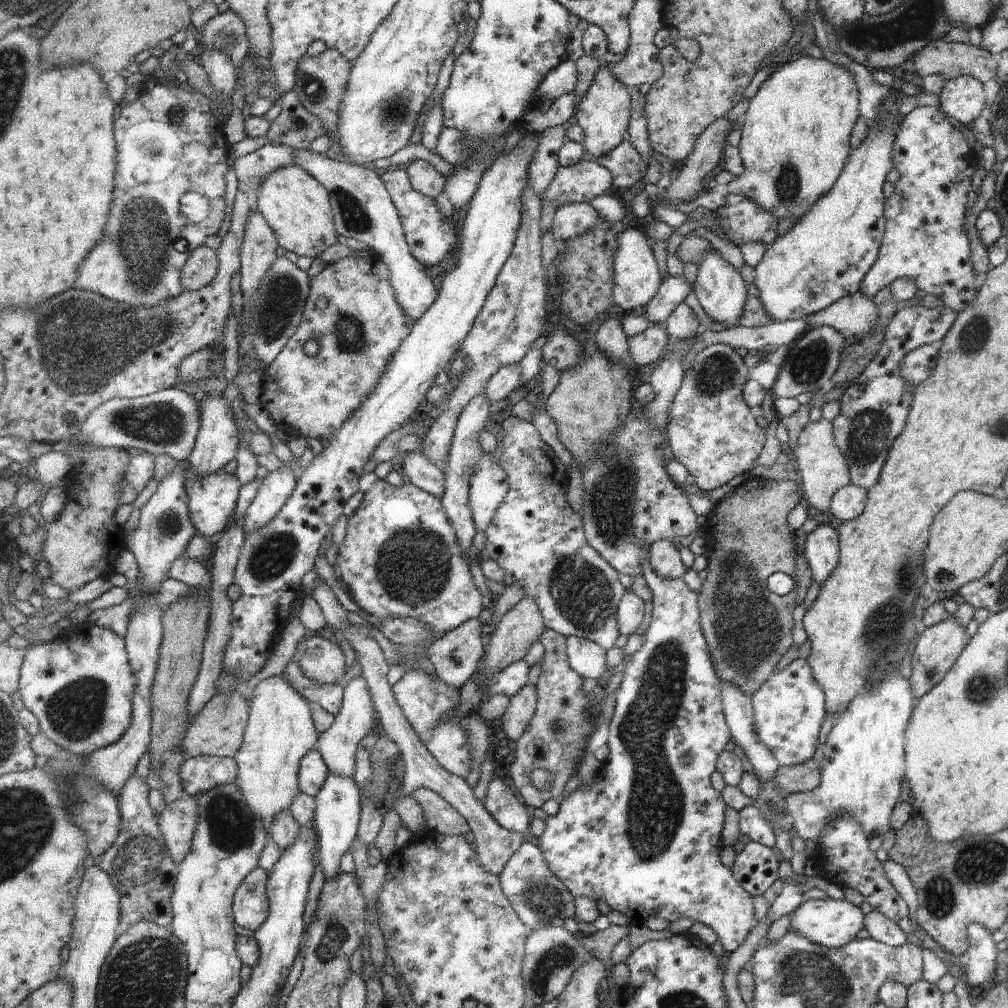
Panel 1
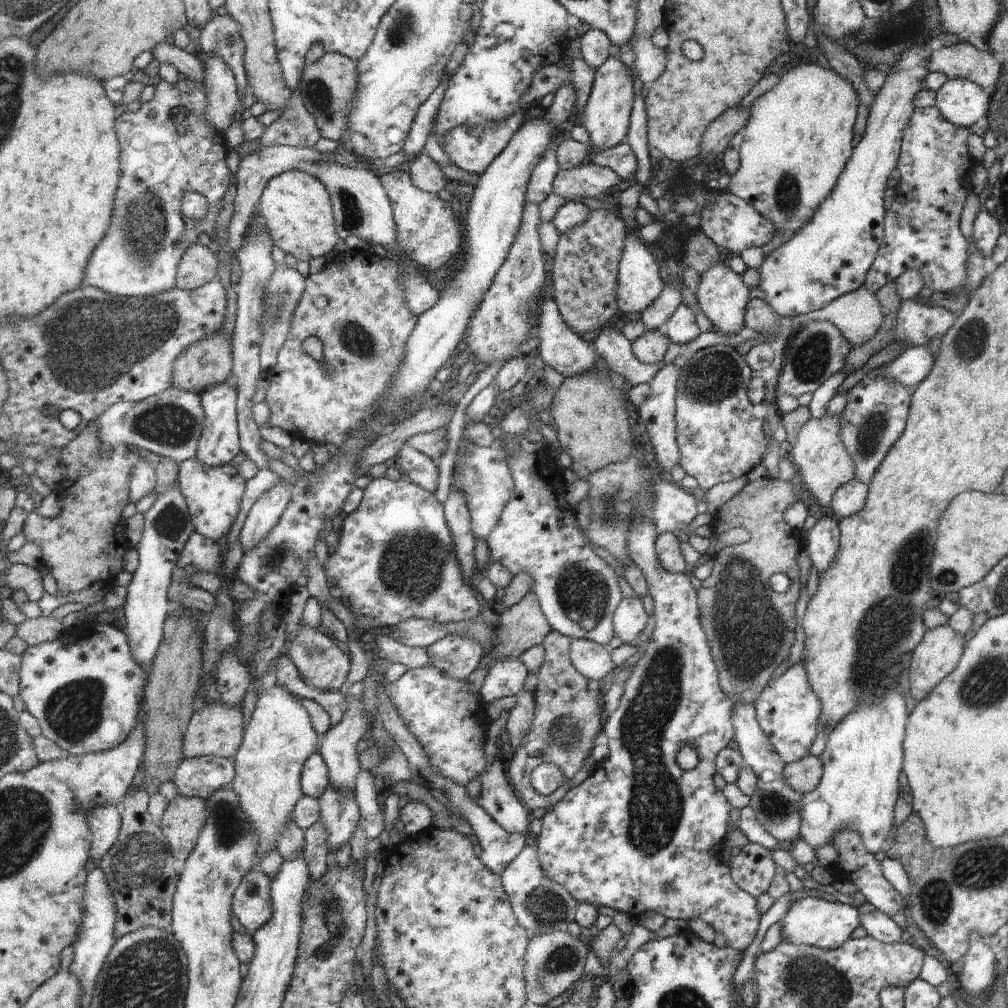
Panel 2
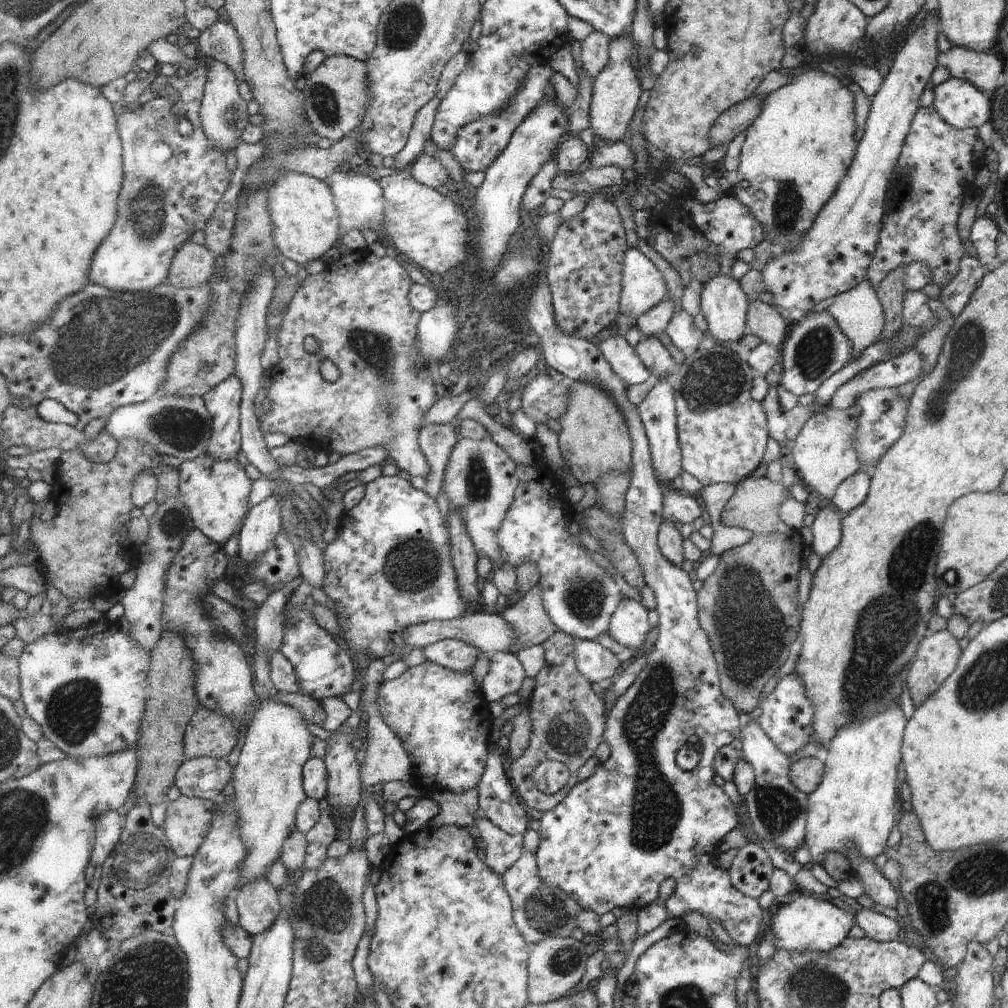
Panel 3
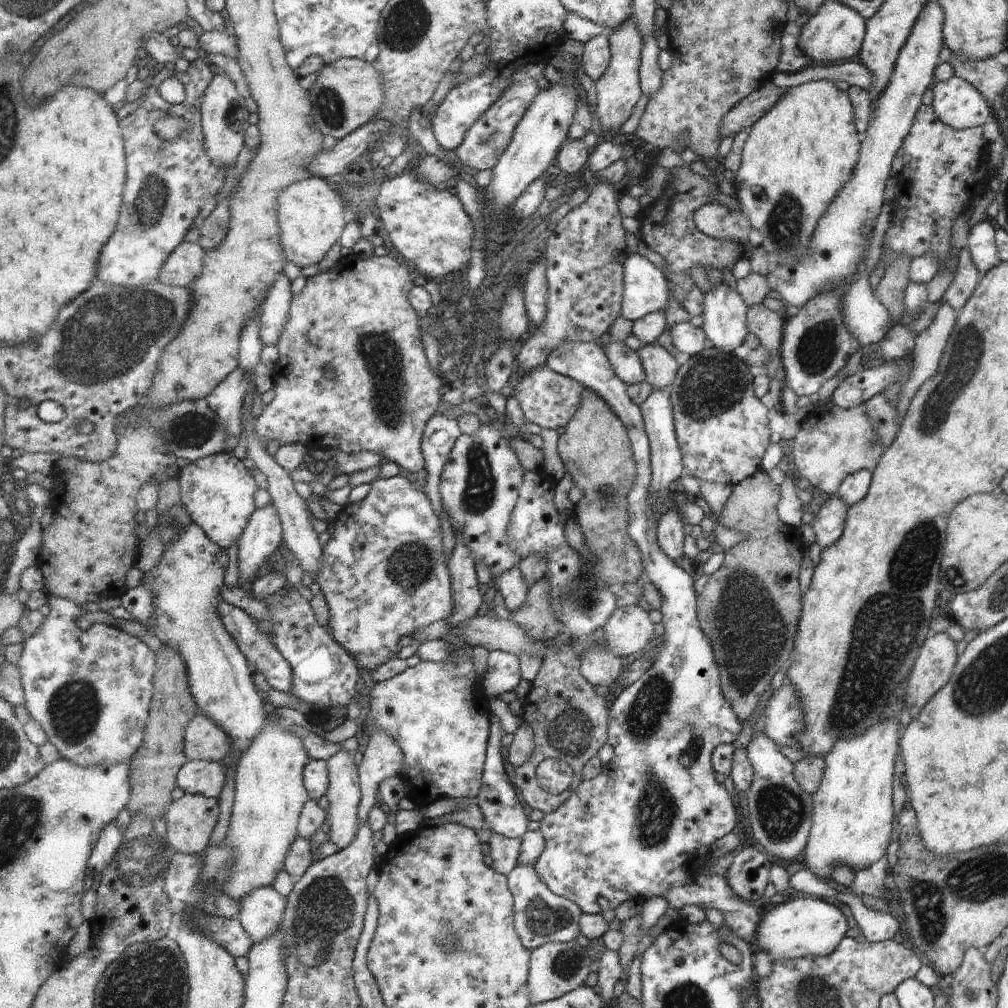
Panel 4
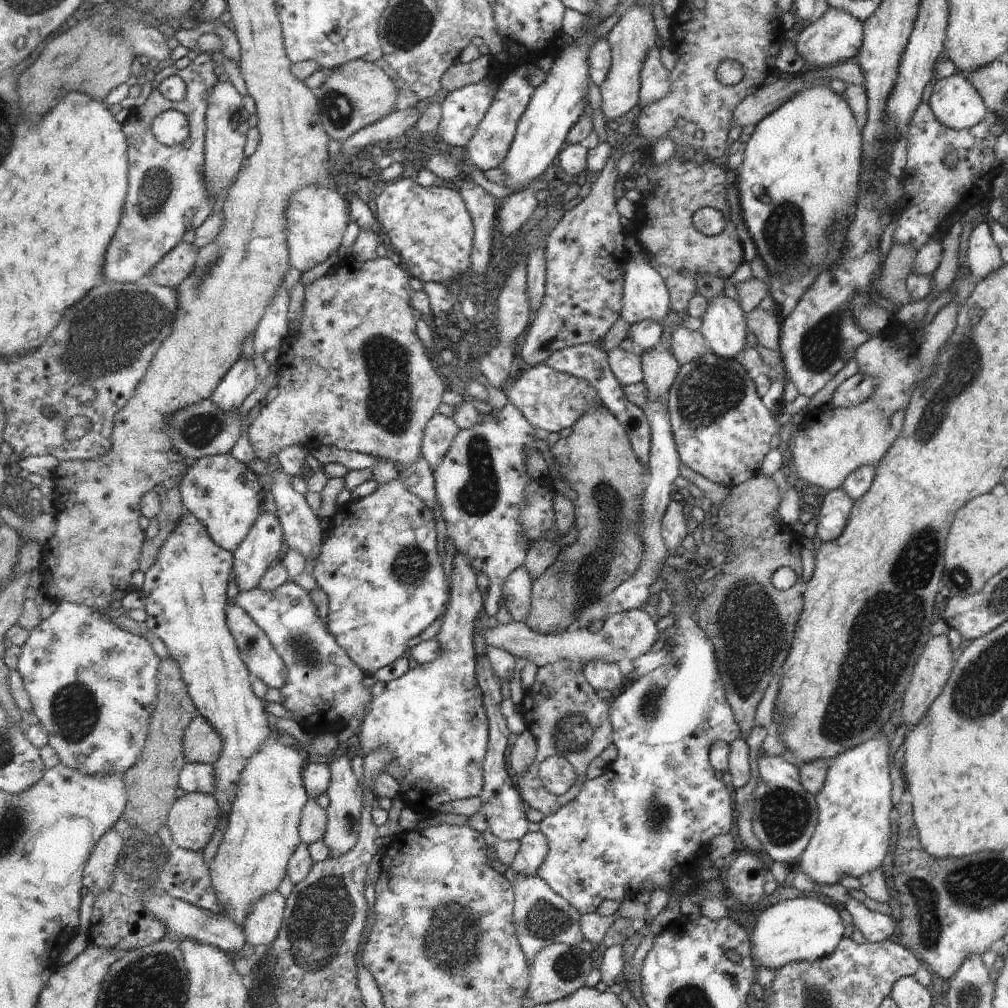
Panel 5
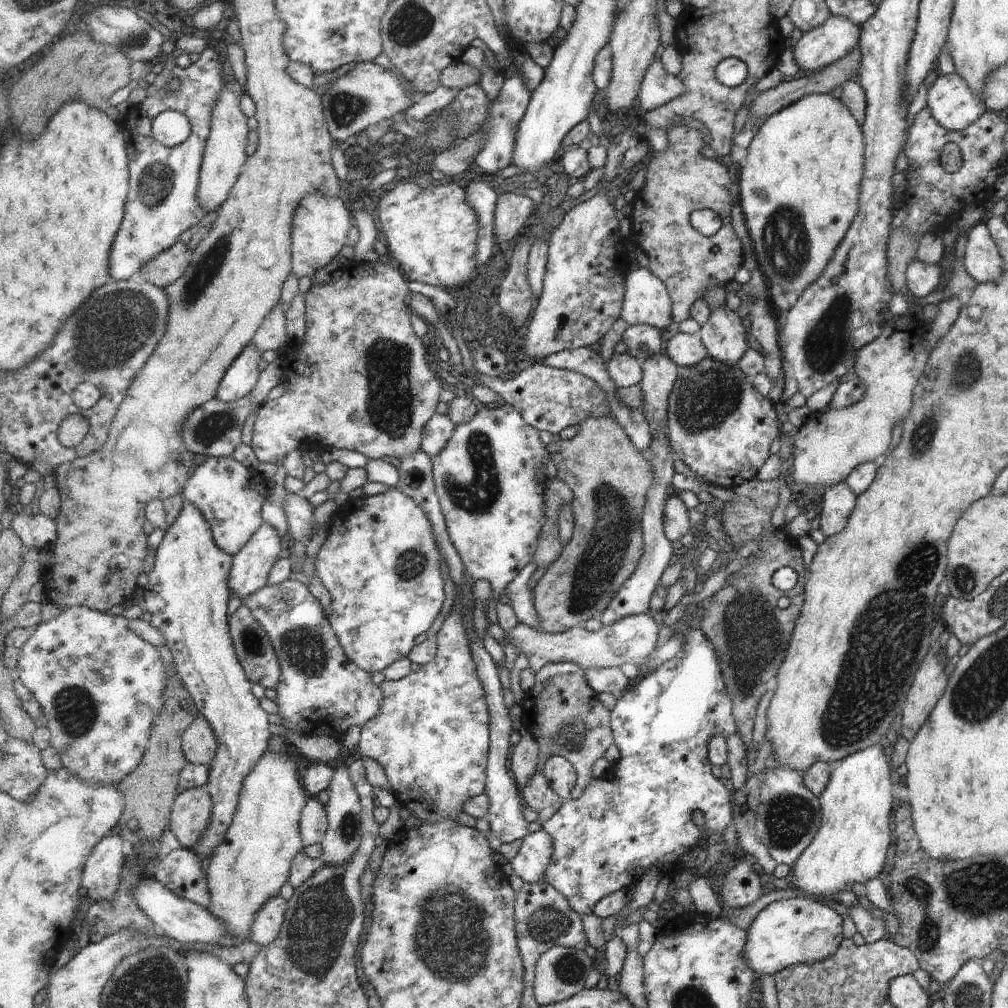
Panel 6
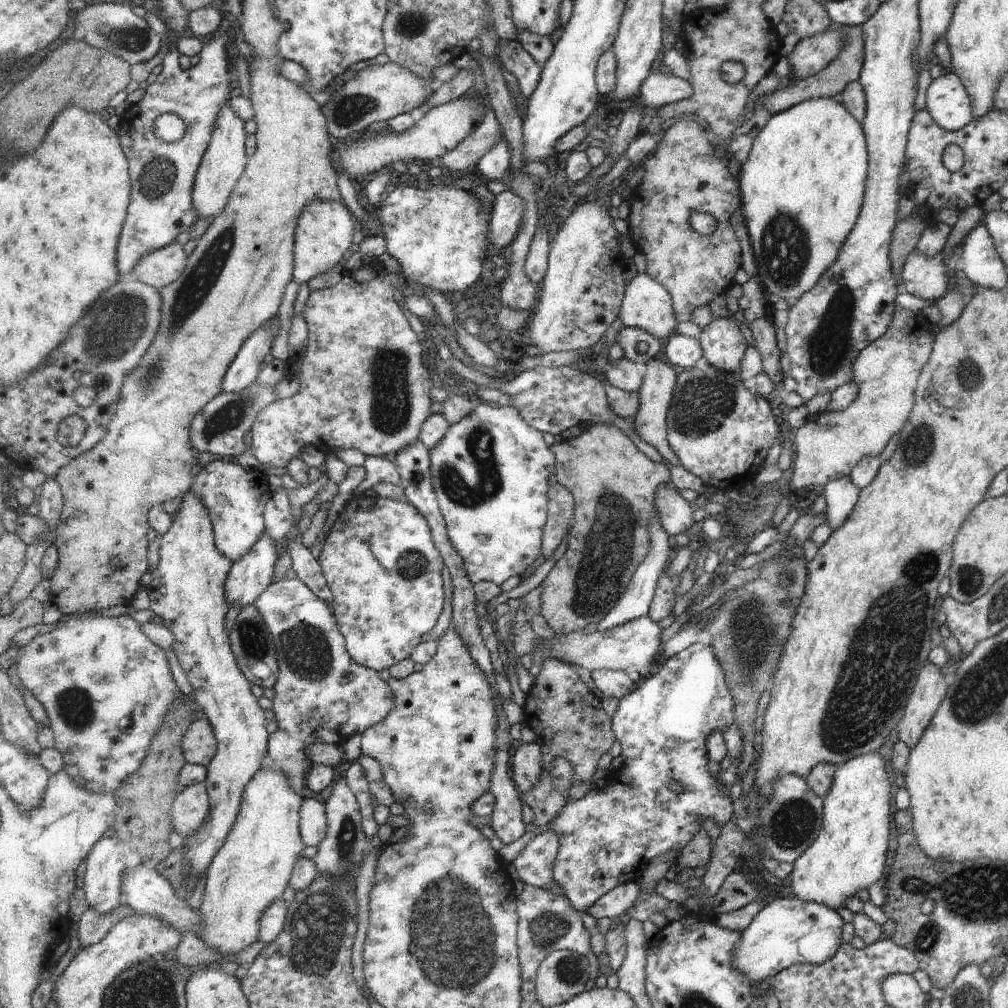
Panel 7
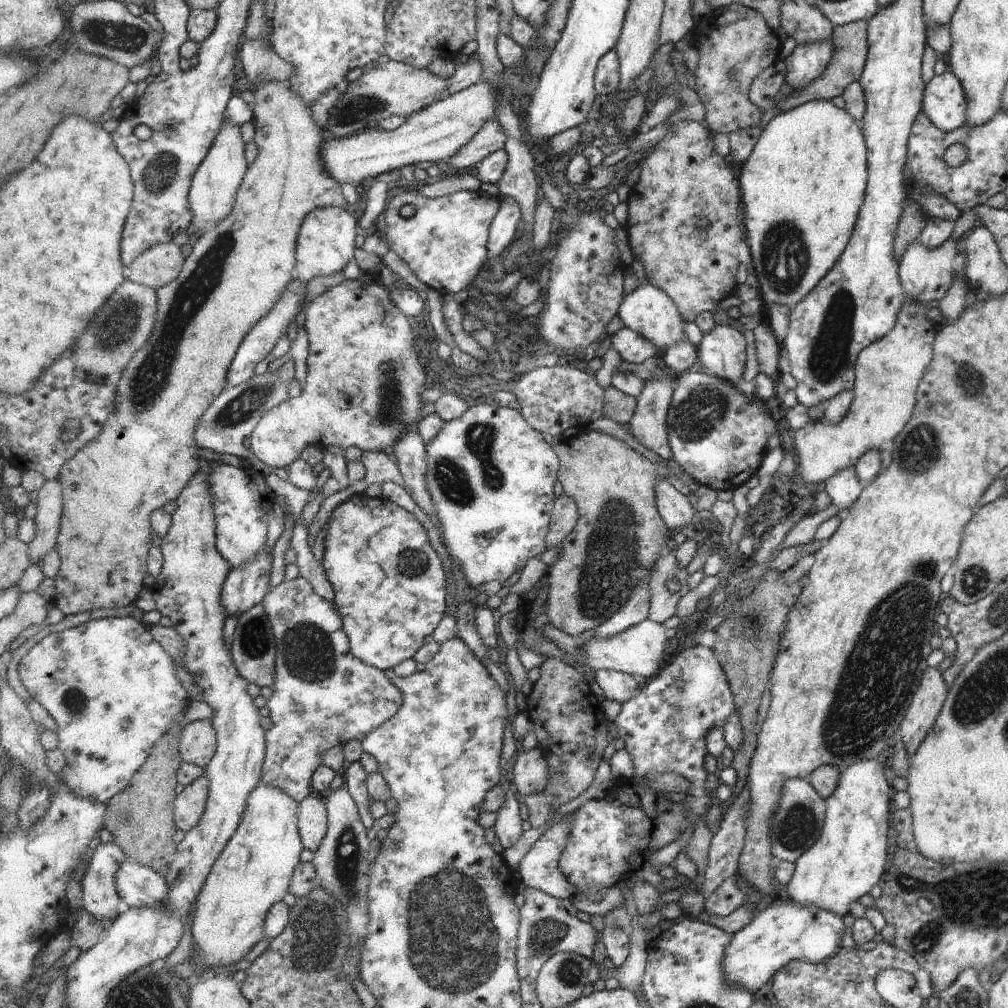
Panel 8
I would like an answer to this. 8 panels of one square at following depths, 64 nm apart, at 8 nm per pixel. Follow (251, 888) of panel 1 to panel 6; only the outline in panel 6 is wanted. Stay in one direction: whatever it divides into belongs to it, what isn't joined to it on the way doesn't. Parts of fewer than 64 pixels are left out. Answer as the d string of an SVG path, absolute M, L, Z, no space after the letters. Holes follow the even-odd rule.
M275 896L263 904L258 916L255 916L255 923L251 924L251 938L262 948L277 941L280 936L285 914L288 908L288 900L281 896Z

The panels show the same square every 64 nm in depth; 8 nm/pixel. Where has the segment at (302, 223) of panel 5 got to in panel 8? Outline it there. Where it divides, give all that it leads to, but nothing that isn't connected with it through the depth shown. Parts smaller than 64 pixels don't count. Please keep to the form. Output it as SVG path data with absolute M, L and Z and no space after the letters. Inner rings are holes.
M329 206L328 208L315 208L314 212L306 217L298 237L295 276L301 282L309 282L315 276L335 276L343 273L345 266L355 257L355 240L357 240L357 213L353 210Z

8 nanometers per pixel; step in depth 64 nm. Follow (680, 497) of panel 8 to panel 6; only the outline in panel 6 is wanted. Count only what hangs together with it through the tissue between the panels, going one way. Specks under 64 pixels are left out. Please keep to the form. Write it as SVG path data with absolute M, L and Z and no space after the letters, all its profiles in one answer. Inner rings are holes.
M675 492L665 502L664 530L669 542L679 550L679 538L690 533L691 520L689 520L689 508L685 502L678 498Z

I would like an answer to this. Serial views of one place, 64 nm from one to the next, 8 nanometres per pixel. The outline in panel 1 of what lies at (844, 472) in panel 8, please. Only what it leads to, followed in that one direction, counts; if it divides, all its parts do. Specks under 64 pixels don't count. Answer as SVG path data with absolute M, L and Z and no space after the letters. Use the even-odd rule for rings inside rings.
M819 524L807 534L803 555L811 572L811 578L819 587L825 584L839 560L838 535L827 524Z

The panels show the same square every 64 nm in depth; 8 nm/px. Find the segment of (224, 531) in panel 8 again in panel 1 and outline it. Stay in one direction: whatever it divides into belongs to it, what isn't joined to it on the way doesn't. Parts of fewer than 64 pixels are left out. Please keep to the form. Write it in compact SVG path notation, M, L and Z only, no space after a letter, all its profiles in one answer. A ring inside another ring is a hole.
M225 470L217 472L217 474L209 474L205 478L197 478L191 476L189 471L186 472L185 489L189 496L188 508L193 522L193 526L202 536L215 536L219 532L224 532L227 529L227 524L230 524L239 502L239 492L243 487L242 482L235 473L229 474Z

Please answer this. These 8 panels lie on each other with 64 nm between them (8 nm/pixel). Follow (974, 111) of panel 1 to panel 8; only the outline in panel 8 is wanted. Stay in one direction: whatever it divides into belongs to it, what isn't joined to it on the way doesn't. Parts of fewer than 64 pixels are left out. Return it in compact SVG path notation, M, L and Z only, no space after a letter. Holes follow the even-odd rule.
M945 70L940 75L933 75L924 84L920 107L931 124L943 132L963 126L966 96L951 71Z

